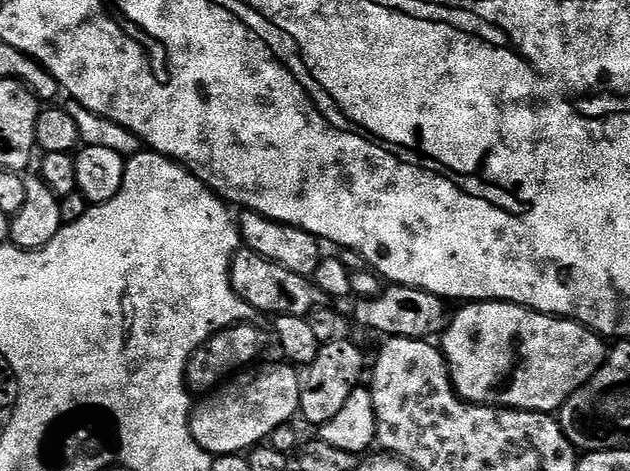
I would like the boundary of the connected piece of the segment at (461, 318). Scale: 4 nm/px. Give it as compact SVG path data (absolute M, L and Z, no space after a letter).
M473 302L459 307L461 310L451 315L450 321L442 331L442 349L444 358L448 362L448 374L452 377L452 386L456 393L466 402L475 402L477 406L499 406L506 410L533 410L539 414L552 414L559 411L564 402L575 390L586 385L598 372L608 356L609 347L605 339L600 335L588 330L582 324L572 322L568 318L553 318L550 314L540 314L536 310L527 310L524 306L519 306L513 302Z

